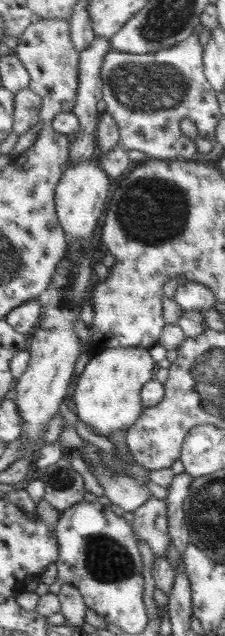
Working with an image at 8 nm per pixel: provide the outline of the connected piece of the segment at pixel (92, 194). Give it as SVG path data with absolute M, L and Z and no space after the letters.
M97 158L71 164L65 168L56 189L56 208L61 225L69 238L90 240L99 227L99 219L105 213L105 203L109 199L109 175L103 171Z

